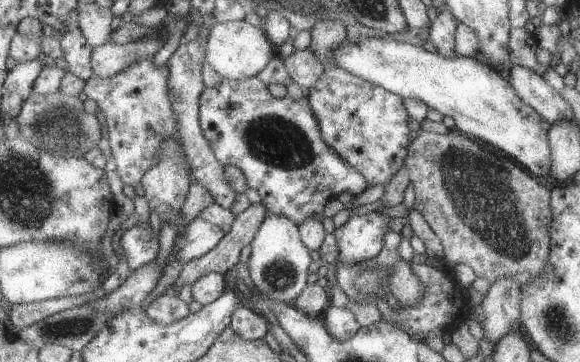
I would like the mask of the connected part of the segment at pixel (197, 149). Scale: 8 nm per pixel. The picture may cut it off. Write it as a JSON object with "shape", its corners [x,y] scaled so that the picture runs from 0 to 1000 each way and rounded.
{"shape":[[[345,105],[324,119],[312,113],[309,130],[288,169],[295,276],[302,315],[307,320],[307,351],[312,362],[314,401],[322,428],[331,475],[333,503],[348,508],[372,547],[384,575],[397,577],[405,564],[409,528],[390,483],[390,459],[367,420],[360,384],[353,376],[345,334],[347,262],[355,246],[352,224],[352,166],[359,160],[357,124],[347,122]]]}

